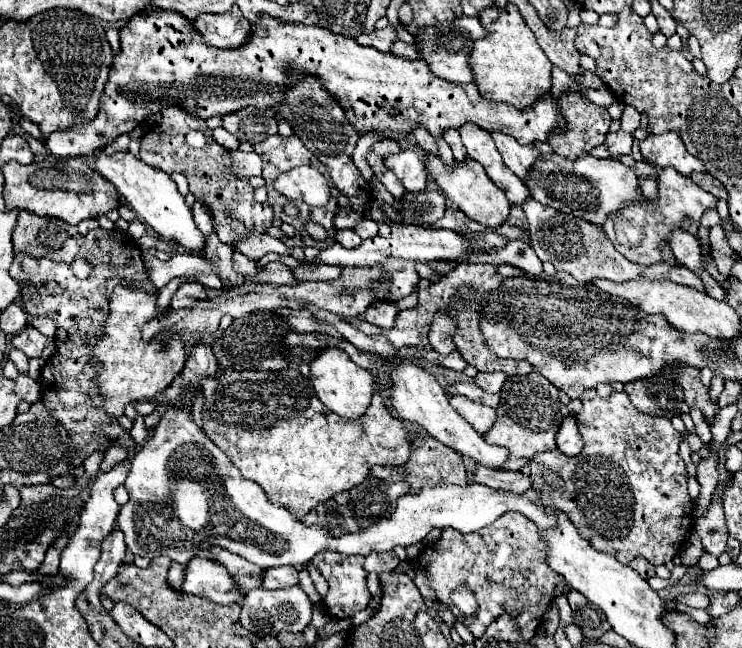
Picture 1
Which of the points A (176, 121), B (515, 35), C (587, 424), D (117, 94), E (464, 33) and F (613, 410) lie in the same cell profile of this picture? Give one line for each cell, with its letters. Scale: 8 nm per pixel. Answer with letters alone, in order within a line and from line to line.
A
B
C F
D
E

